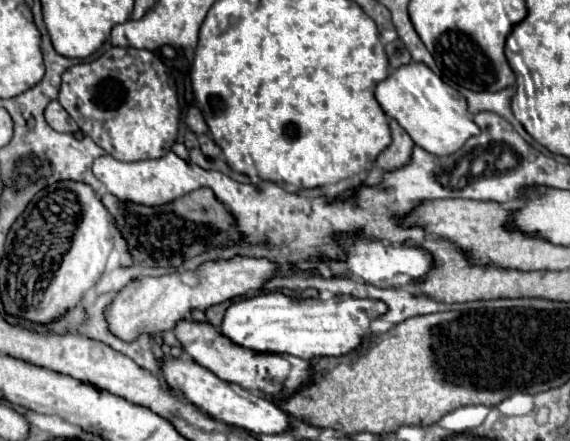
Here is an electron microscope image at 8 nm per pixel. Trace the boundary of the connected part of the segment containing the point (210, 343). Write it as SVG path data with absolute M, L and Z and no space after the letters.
M180 319L174 325L174 335L180 341L180 347L186 355L190 355L198 365L212 371L216 377L238 383L248 391L260 391L270 397L290 397L302 385L306 385L310 377L310 363L300 357L292 357L288 353L252 353L252 349L244 349L236 345L232 339L224 337L218 329L214 329L208 321L200 323L194 319Z

